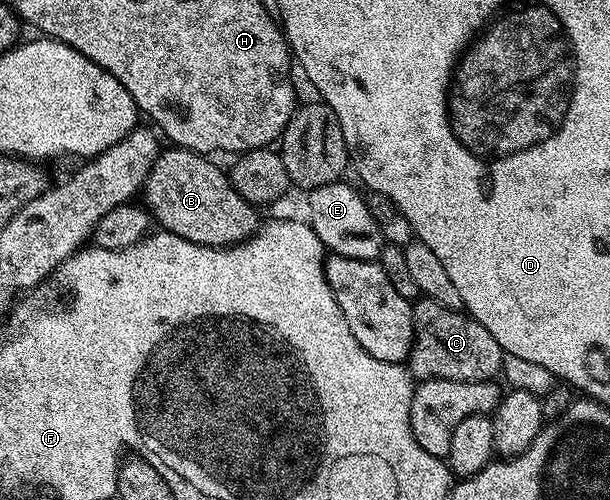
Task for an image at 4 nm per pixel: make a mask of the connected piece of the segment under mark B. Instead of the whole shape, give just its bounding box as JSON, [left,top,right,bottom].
[143,148,259,246]

